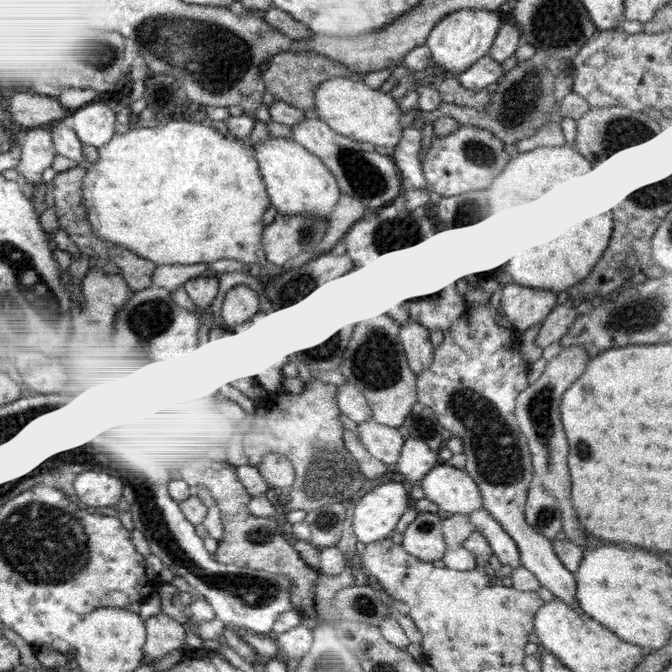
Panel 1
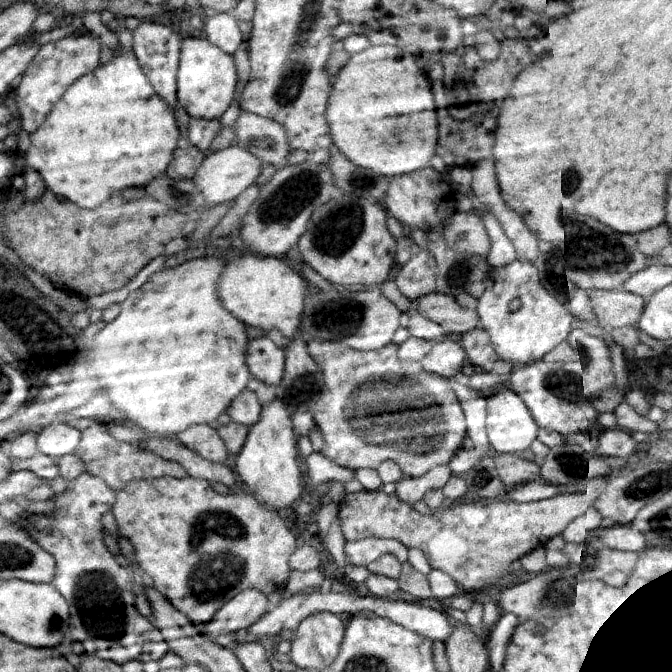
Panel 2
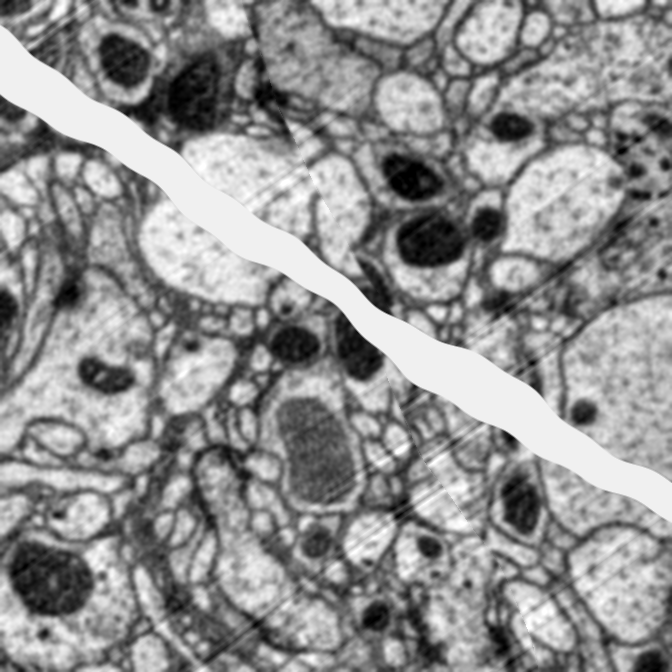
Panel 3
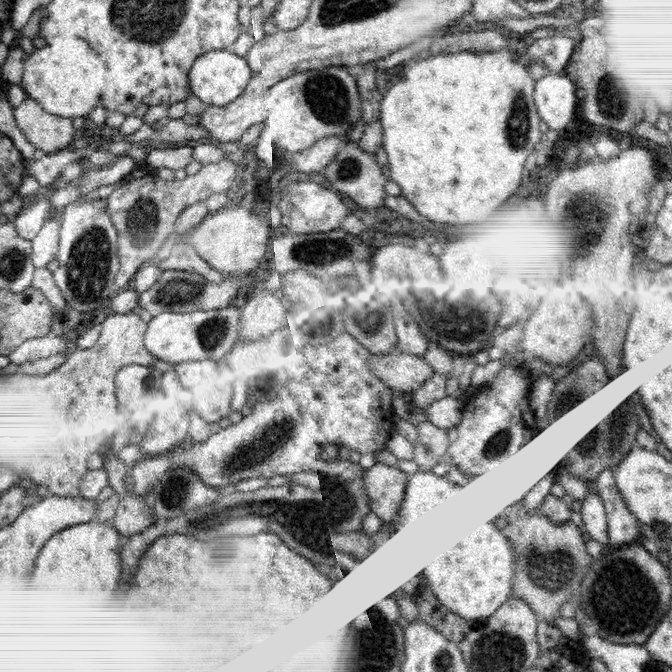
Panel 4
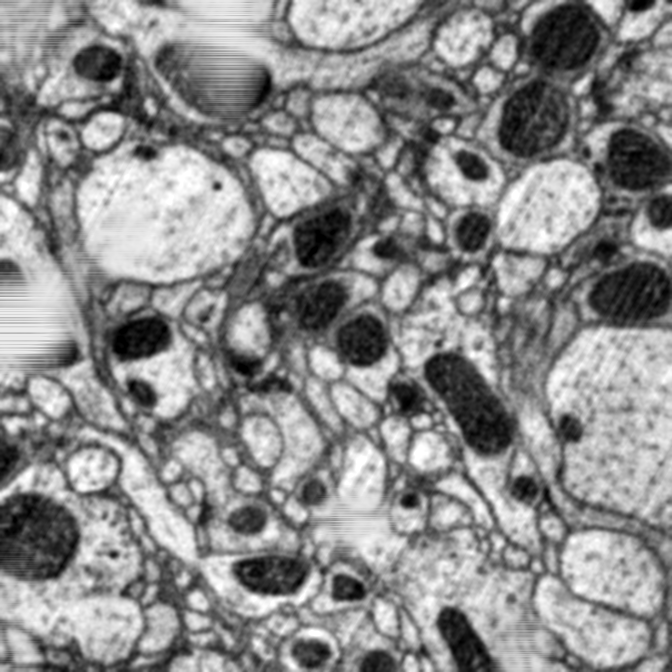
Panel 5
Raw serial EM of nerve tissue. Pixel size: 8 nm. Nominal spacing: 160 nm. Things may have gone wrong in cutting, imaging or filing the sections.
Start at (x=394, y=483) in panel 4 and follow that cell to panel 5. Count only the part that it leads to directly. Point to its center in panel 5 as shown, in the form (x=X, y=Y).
(x=515, y=273)

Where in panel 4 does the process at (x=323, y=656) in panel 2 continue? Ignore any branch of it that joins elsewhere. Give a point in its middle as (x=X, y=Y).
(x=218, y=78)

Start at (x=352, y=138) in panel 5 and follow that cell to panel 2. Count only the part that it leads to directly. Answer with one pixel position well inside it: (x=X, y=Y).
(x=223, y=176)

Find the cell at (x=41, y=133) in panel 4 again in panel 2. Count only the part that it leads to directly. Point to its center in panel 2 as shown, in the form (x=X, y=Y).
(x=468, y=656)

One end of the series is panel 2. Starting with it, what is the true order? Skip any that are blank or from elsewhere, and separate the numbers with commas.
2, 3, 1, 5, 4

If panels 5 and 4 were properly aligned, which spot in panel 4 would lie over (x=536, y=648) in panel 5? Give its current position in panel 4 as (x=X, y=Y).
(x=0, y=492)

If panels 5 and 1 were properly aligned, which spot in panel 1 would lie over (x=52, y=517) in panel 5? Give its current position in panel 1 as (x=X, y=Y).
(x=57, y=528)

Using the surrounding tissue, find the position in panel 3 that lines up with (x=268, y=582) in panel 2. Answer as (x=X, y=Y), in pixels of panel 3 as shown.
(x=102, y=443)

